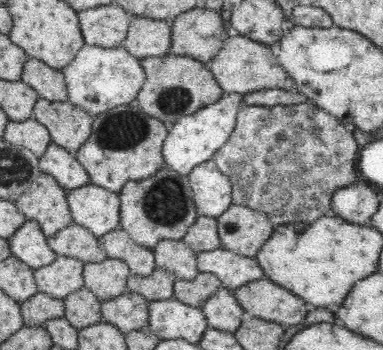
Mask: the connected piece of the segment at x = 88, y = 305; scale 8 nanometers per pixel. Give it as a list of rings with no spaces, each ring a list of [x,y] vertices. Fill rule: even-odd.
[[[87,286],[63,298],[65,315],[78,330],[102,322],[101,301]]]

